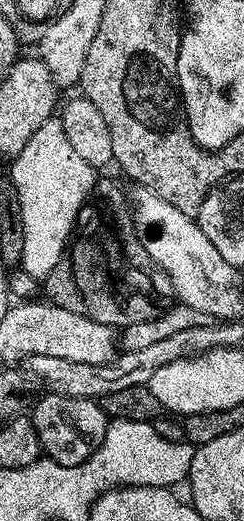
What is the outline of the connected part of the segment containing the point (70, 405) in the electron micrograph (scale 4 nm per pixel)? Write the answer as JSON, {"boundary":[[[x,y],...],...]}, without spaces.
{"boundary":[[[45,392],[44,398],[31,406],[30,416],[34,423],[34,431],[38,433],[43,456],[60,465],[74,467],[82,463],[99,447],[106,435],[110,418],[104,411],[103,404],[90,399],[68,400],[66,395]]]}

